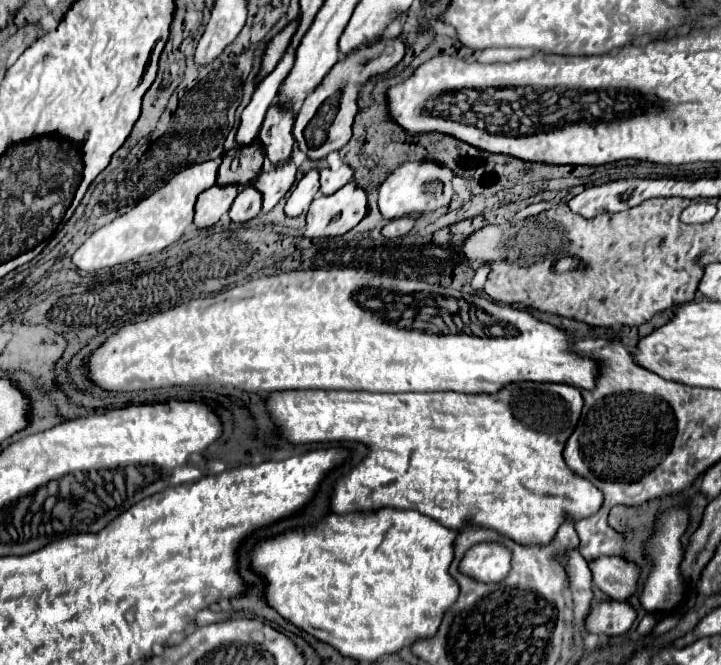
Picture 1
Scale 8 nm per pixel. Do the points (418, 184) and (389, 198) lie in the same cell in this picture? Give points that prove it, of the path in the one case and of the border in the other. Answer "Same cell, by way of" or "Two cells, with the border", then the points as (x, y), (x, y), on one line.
Same cell, by way of (404, 192)

